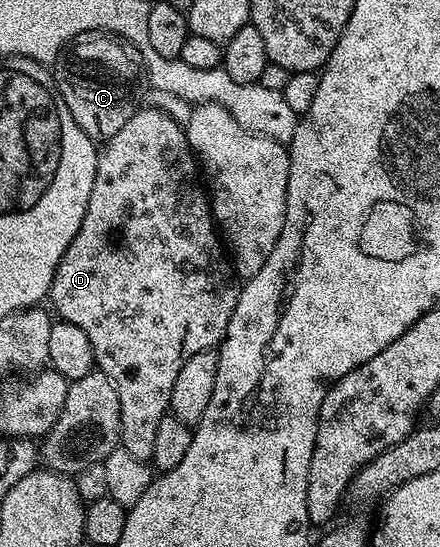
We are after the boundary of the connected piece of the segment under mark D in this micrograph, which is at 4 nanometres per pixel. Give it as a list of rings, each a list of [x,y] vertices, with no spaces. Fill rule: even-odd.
[[[142,107],[138,112],[134,113],[124,127],[112,135],[109,143],[101,146],[98,154],[98,166],[96,167],[96,179],[92,183],[92,195],[88,199],[88,211],[84,211],[84,223],[80,223],[80,231],[76,231],[76,239],[72,239],[72,243],[68,243],[68,251],[64,251],[64,259],[60,259],[60,263],[56,267],[56,275],[50,284],[50,291],[48,294],[49,304],[54,304],[54,309],[59,314],[57,315],[61,320],[67,321],[80,327],[81,331],[88,337],[88,342],[91,344],[92,351],[94,352],[94,364],[103,373],[114,381],[116,391],[119,392],[120,399],[120,415],[122,416],[122,438],[121,446],[125,448],[133,459],[143,462],[149,462],[150,456],[154,453],[154,448],[158,445],[158,428],[162,425],[162,416],[167,416],[170,408],[170,396],[172,395],[172,383],[176,383],[176,375],[180,371],[180,367],[184,367],[184,363],[188,363],[188,359],[192,359],[192,355],[196,355],[205,349],[214,349],[215,346],[221,342],[223,335],[226,334],[228,323],[232,319],[232,311],[238,302],[238,290],[240,288],[240,278],[234,271],[233,264],[228,256],[227,250],[224,248],[223,238],[220,236],[219,230],[214,224],[214,214],[210,212],[210,199],[207,190],[204,188],[203,182],[200,180],[200,165],[194,156],[194,151],[191,149],[188,139],[186,138],[185,128],[181,124],[178,125],[165,113],[162,109],[147,109]]]

